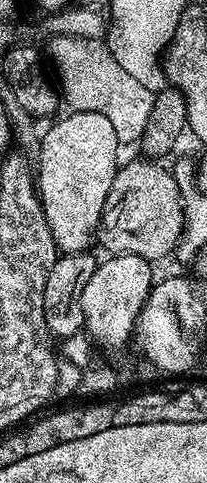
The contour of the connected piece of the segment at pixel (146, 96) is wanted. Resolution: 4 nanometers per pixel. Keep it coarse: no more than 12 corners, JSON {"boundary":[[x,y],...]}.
{"boundary":[[49,39],[68,109],[97,112],[140,143],[154,91],[104,41]]}

